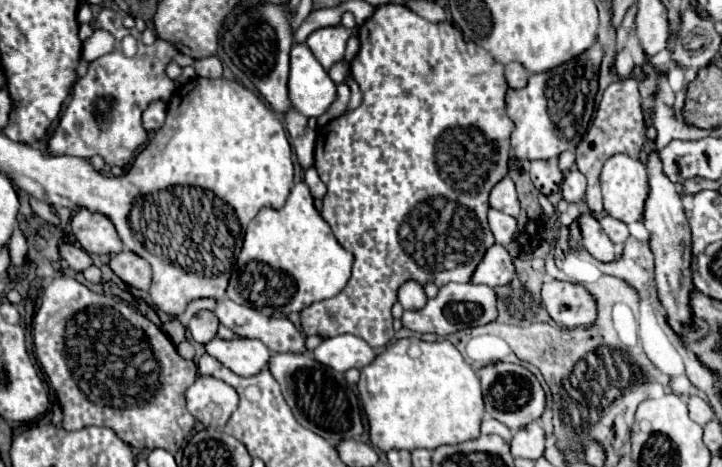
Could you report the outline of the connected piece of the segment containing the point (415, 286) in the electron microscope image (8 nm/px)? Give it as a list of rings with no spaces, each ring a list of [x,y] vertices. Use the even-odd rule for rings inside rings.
[[[408,280],[408,282],[404,282],[404,284],[400,286],[400,290],[398,290],[398,302],[400,302],[406,310],[420,310],[420,308],[428,302],[428,298],[426,298],[426,294],[424,294],[424,288],[422,288],[418,282]]]

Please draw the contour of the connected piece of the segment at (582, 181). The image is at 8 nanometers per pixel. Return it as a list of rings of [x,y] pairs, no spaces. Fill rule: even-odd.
[[[570,170],[570,174],[562,182],[562,196],[570,204],[578,204],[586,196],[586,176],[580,170]]]

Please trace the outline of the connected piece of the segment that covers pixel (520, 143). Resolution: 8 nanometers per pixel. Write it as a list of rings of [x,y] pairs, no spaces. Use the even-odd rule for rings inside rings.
[[[596,42],[578,58],[544,74],[532,74],[526,88],[506,92],[506,112],[516,124],[512,132],[512,152],[518,160],[548,160],[564,150],[574,150],[588,130],[594,96],[598,92],[598,68],[604,50]]]

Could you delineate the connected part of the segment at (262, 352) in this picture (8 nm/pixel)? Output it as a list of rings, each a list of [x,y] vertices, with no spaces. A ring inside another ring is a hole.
[[[214,338],[206,344],[206,352],[240,376],[254,376],[268,368],[272,352],[258,340]]]

